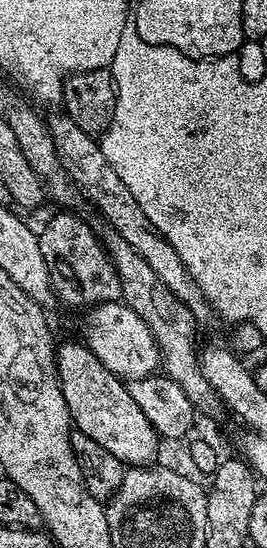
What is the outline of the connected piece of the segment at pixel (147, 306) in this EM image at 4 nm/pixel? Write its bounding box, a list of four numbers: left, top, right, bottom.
[104,232,215,408]

